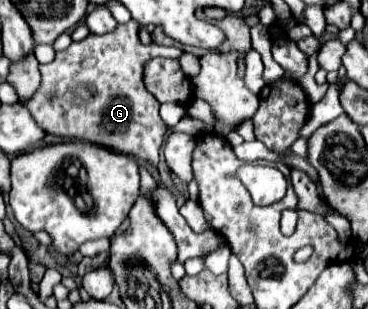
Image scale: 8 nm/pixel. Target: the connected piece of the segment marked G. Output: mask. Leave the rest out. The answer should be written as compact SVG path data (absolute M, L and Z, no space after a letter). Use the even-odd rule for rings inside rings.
M130 20L126 24L118 24L112 32L108 34L90 34L88 38L80 42L72 42L66 50L58 52L54 62L50 64L40 64L40 74L42 74L42 84L40 88L32 94L28 100L20 100L36 120L36 124L54 136L60 138L74 138L74 140L88 140L96 142L104 148L114 148L114 152L122 154L132 154L144 162L148 162L152 168L158 166L158 148L164 142L166 136L166 126L158 116L160 102L152 98L152 94L146 90L142 82L142 66L148 62L148 58L178 59L182 50L174 46L163 46L150 44L144 46L138 38L140 24L136 20Z

